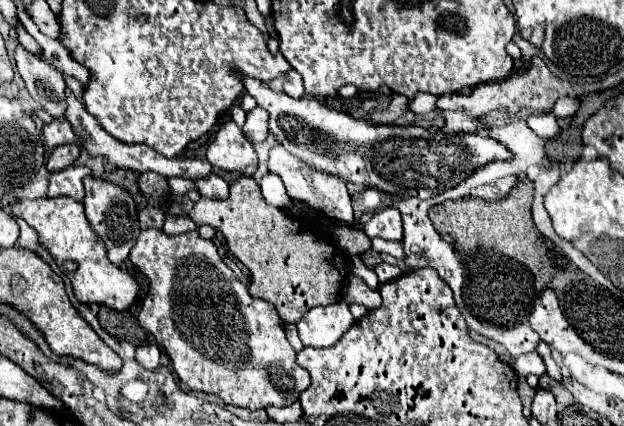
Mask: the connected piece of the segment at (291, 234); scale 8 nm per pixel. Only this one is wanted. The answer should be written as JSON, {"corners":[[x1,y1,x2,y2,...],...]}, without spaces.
{"corners":[[238,178,236,182,230,184,230,196,226,200,210,200,210,198,200,198,200,202,194,204,194,208,188,214,198,226,210,224,218,232,222,232,230,252,250,270,250,294,254,298,272,302,282,318,284,324,288,322,298,322,310,308,314,306,328,306,340,300,342,288,348,278,348,266,344,254,334,246,332,240,322,236,316,228,310,230,308,224,290,218,284,210,270,206,262,192,260,186,254,178]]}

